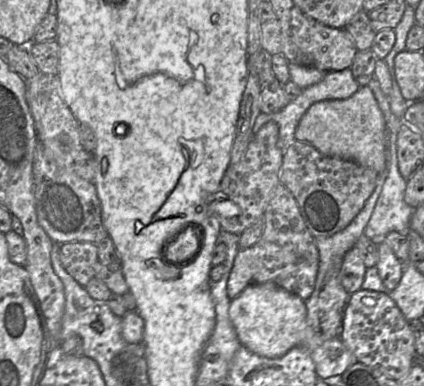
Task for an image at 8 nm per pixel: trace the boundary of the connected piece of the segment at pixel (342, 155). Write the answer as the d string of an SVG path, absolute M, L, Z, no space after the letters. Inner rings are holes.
M368 85L347 99L312 104L296 128L295 139L312 145L328 157L353 161L376 173L387 170L386 120Z

